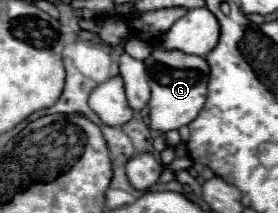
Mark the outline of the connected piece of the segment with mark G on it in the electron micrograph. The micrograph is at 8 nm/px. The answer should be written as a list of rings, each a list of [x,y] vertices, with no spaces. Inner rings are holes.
[[[153,47],[151,55],[143,63],[151,85],[151,101],[149,101],[151,129],[167,133],[171,129],[189,125],[199,115],[207,99],[207,81],[209,81],[207,59],[177,49]]]

